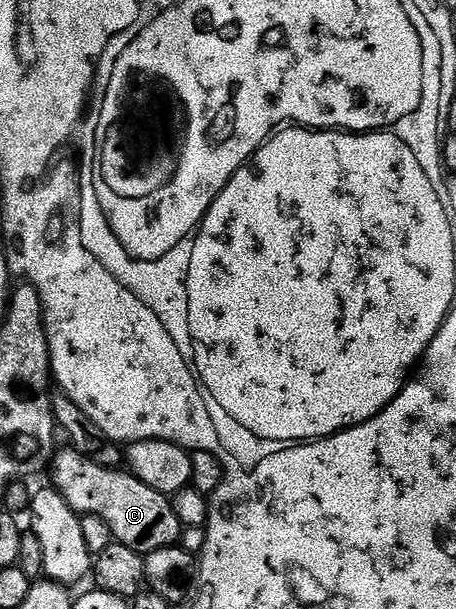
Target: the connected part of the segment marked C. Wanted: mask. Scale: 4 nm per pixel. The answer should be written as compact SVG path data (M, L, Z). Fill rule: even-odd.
M67 447L59 448L50 465L52 473L51 484L55 488L70 487L66 489L63 497L70 503L73 510L78 514L88 514L91 509L98 509L98 514L102 513L102 520L109 525L113 540L120 545L126 546L128 543L142 543L142 545L131 545L130 549L136 553L150 554L155 549L167 549L175 546L180 537L182 524L179 515L176 513L175 504L163 492L158 496L152 497L155 490L151 489L148 493L132 493L132 479L123 476L120 479L114 477L114 470L108 469L103 465L94 464L88 460L81 450ZM80 481L84 483L82 489L90 491L90 495L80 495Z

